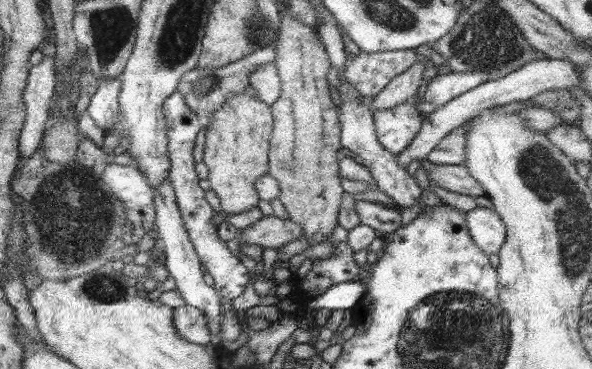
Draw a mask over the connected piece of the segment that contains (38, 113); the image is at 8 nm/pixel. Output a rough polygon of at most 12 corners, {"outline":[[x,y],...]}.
{"outline":[[54,57],[29,70],[19,159],[33,155],[56,95]]}

